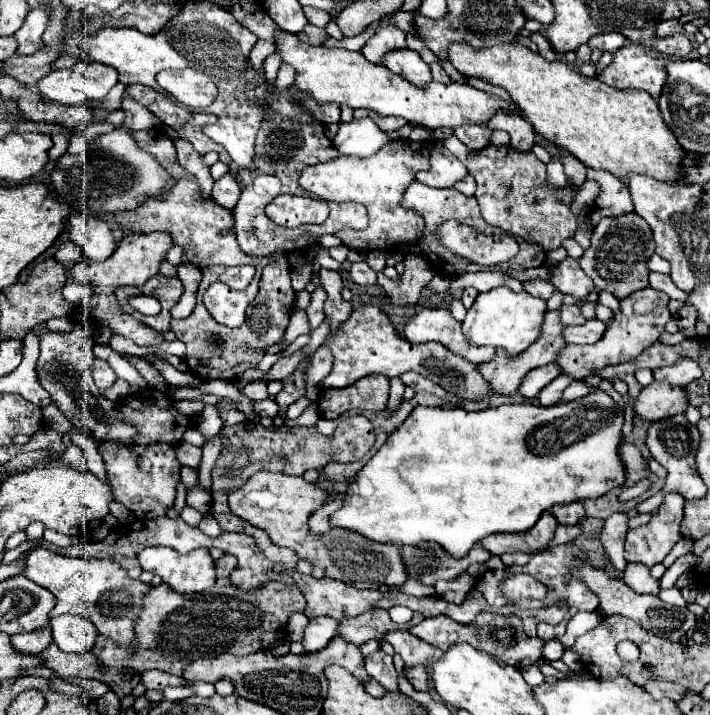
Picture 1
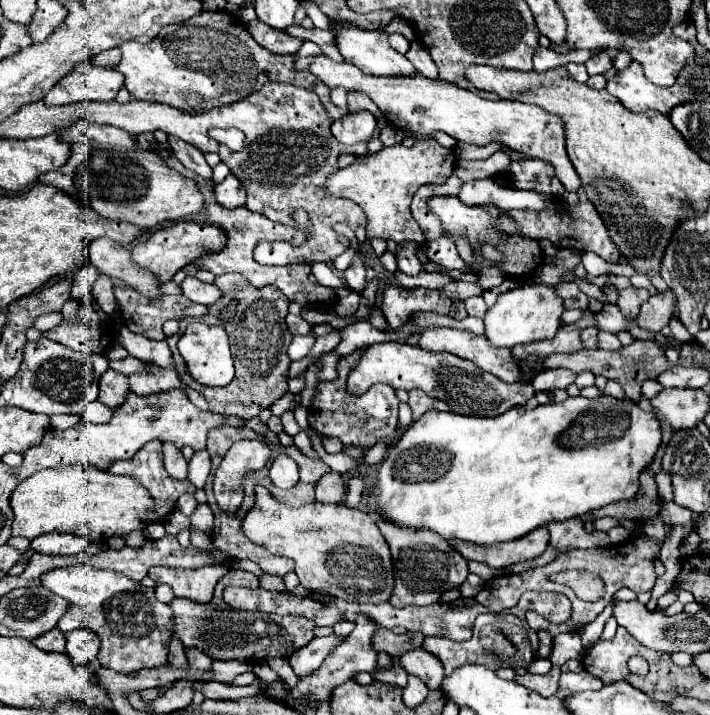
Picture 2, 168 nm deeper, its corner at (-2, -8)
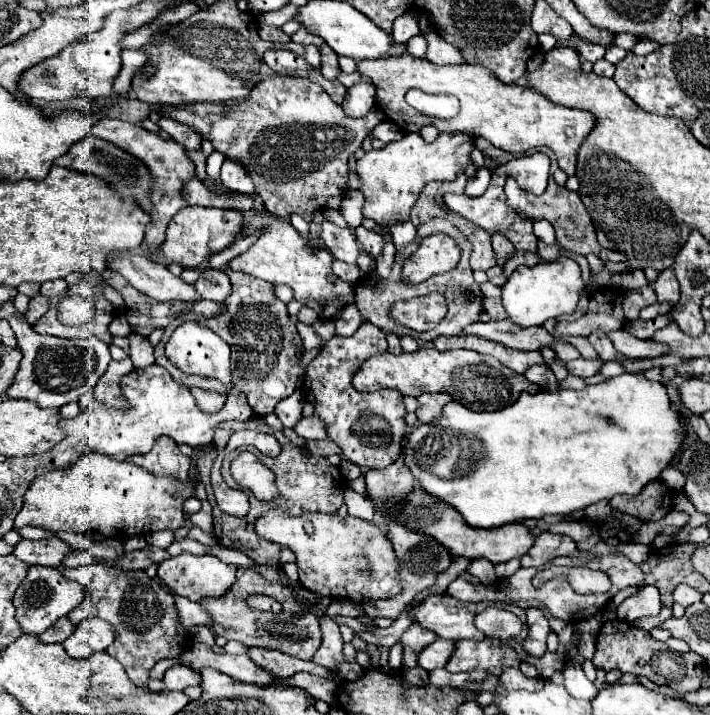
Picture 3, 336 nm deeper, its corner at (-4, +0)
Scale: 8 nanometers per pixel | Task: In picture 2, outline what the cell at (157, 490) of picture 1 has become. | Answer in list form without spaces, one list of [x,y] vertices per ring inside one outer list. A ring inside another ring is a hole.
[[[159,440],[145,444],[131,460],[113,462],[109,472],[133,476],[141,484],[145,484],[145,488],[151,492],[151,498],[155,500],[155,512],[159,514],[159,518],[165,518],[173,512],[181,494],[195,492],[195,486],[189,480],[175,480],[167,474],[167,470],[163,468],[163,452]]]

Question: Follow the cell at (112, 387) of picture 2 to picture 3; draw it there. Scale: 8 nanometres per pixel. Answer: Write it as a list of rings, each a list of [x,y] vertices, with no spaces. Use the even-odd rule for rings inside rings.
[[[125,358],[121,362],[113,360],[105,370],[105,374],[99,378],[99,384],[93,388],[95,400],[115,408],[127,408],[127,402],[123,400],[123,394],[121,394],[121,378],[131,370],[133,370],[131,358]]]

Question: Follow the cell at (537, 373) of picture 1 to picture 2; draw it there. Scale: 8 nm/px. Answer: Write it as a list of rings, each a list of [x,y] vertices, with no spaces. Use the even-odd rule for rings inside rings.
[[[545,368],[531,384],[537,392],[553,392],[553,390],[565,390],[569,384],[575,382],[575,378],[577,374],[565,368]]]

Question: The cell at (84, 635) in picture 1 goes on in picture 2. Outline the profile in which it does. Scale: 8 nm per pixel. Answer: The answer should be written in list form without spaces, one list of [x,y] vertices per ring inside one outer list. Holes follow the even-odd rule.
[[[73,630],[69,634],[65,634],[67,638],[67,656],[71,658],[73,664],[85,666],[85,664],[93,664],[97,660],[97,652],[99,652],[99,640],[95,632],[89,630]]]

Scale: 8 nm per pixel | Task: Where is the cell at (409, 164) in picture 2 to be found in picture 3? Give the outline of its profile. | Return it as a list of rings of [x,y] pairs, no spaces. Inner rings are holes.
[[[411,132],[397,142],[389,142],[381,150],[367,152],[357,160],[357,176],[361,180],[359,192],[365,196],[363,216],[385,226],[409,220],[409,212],[417,202],[421,188],[429,180],[455,180],[459,170],[463,172],[469,164],[471,148],[473,138],[463,132],[441,132],[435,142],[425,142],[419,132]]]

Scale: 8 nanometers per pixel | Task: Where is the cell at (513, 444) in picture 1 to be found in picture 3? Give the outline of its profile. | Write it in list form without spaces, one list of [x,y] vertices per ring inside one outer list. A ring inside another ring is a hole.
[[[621,374],[583,390],[523,392],[515,404],[495,412],[473,412],[459,402],[449,402],[445,406],[445,422],[439,418],[413,426],[403,446],[403,458],[415,482],[429,496],[453,506],[469,526],[499,528],[529,518],[537,520],[547,514],[583,510],[615,494],[637,494],[649,480],[659,478],[661,470],[675,456],[683,434],[681,416],[671,408],[663,384],[639,374]],[[449,454],[453,456],[451,470],[441,472],[443,460]]]

